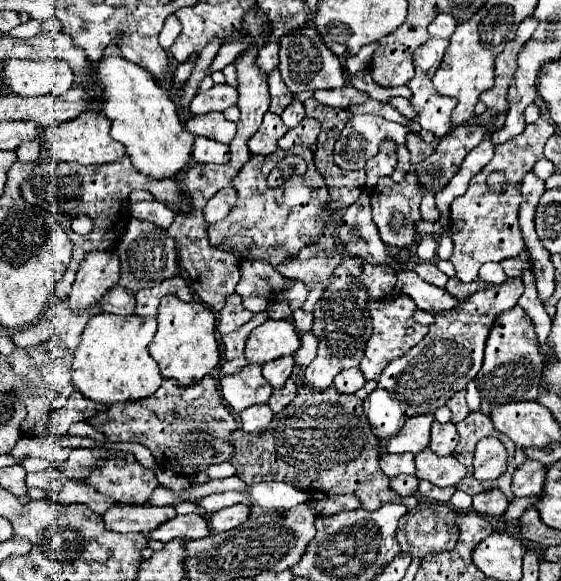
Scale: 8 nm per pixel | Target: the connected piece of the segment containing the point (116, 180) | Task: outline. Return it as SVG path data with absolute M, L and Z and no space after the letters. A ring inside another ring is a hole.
M121 157L115 163L107 165L79 165L79 163L39 163L31 177L21 185L23 197L31 203L37 205L49 213L55 213L57 223L67 231L69 239L73 241L73 259L61 279L61 283L55 287L55 297L65 299L71 291L71 285L75 281L75 273L79 269L79 263L83 257L91 251L113 251L115 245L119 243L123 229L127 227L129 221L129 203L127 197L135 189L145 189L153 193L157 201L177 205L179 209L185 207L181 187L175 179L151 179L143 173L139 173L129 157ZM77 215L89 215L93 219L93 231L87 235L77 235L71 231L71 221Z

